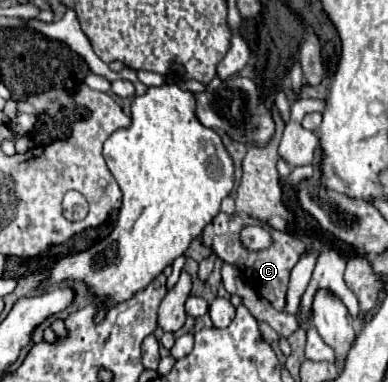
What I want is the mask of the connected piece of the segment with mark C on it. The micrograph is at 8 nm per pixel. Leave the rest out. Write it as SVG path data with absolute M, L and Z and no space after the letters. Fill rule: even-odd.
M219 212L213 222L209 226L205 226L203 234L201 234L201 244L211 248L213 254L217 254L223 262L235 266L237 270L241 270L249 282L249 286L265 300L271 302L271 306L279 312L285 310L285 296L287 296L287 284L289 284L289 274L293 270L293 266L297 264L297 260L307 252L307 246L303 240L287 234L287 232L279 232L273 230L273 244L265 250L247 250L241 240L239 234L245 226L261 226L261 228L269 228L265 222L257 220L257 218L249 218L249 216L241 216L241 214L225 214Z

